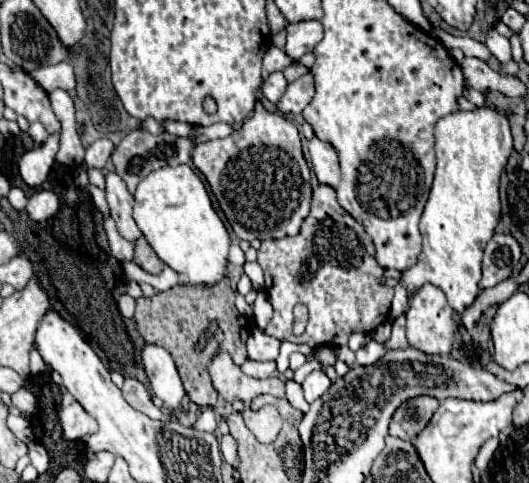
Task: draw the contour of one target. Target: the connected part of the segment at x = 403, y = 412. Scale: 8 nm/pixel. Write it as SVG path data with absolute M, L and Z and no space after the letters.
M419 395L419 397L405 401L393 413L393 419L389 425L389 435L399 437L403 441L411 441L431 419L437 405L439 405L439 401L433 397L427 397L427 395Z

